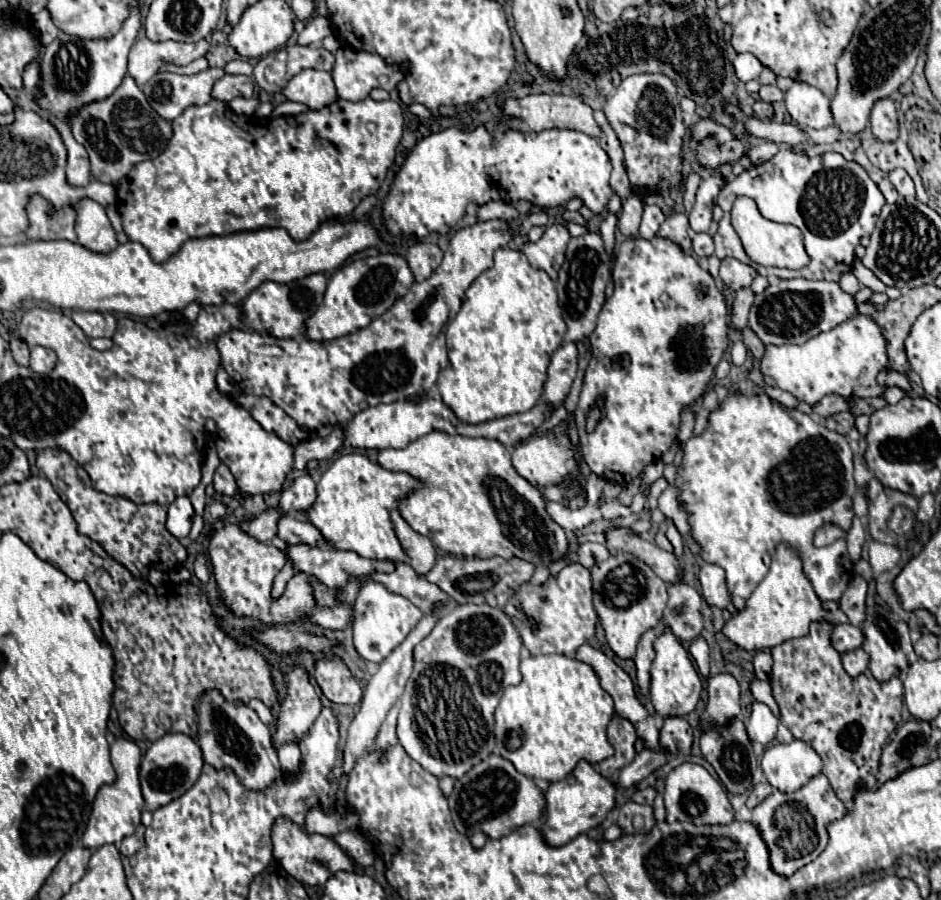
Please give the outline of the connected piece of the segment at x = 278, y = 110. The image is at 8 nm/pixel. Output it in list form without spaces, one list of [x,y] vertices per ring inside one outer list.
[[[285,101],[285,103],[281,103],[281,105],[277,105],[273,109],[273,115],[275,117],[281,117],[281,115],[297,115],[297,113],[303,113],[303,111],[307,111],[305,105],[293,103],[293,101]]]

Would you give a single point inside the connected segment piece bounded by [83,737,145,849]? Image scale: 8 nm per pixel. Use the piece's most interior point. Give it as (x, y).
(116, 813)

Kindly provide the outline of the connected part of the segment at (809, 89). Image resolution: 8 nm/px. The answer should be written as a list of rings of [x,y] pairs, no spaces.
[[[795,81],[785,93],[785,107],[801,129],[823,129],[833,125],[829,99],[813,85]]]

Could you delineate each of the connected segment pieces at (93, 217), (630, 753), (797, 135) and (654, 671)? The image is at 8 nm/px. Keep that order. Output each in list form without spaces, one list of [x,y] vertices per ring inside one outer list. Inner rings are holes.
[[[85,197],[79,199],[73,205],[73,209],[77,213],[75,233],[83,247],[89,247],[91,251],[97,253],[105,253],[105,251],[113,251],[113,247],[119,245],[103,205]]]
[[[613,715],[613,719],[609,721],[609,727],[607,727],[607,739],[615,747],[615,755],[597,763],[595,769],[603,777],[613,777],[613,773],[617,769],[623,769],[625,765],[629,765],[633,761],[633,757],[635,757],[633,743],[637,739],[637,731],[635,731],[633,723],[629,723],[627,719]]]
[[[729,105],[727,113],[735,117],[735,121],[745,123],[745,129],[755,135],[757,139],[765,139],[765,141],[773,141],[773,143],[785,143],[785,145],[797,145],[797,143],[809,143],[809,135],[805,131],[801,131],[795,125],[787,125],[787,123],[775,123],[775,121],[757,121],[751,115],[745,115],[739,107]]]
[[[669,627],[663,629],[663,633],[653,641],[655,659],[651,667],[651,703],[655,707],[655,713],[661,717],[671,715],[687,715],[695,709],[701,693],[701,679],[699,673],[693,667],[693,661],[685,647],[679,643],[679,639],[669,631]]]

